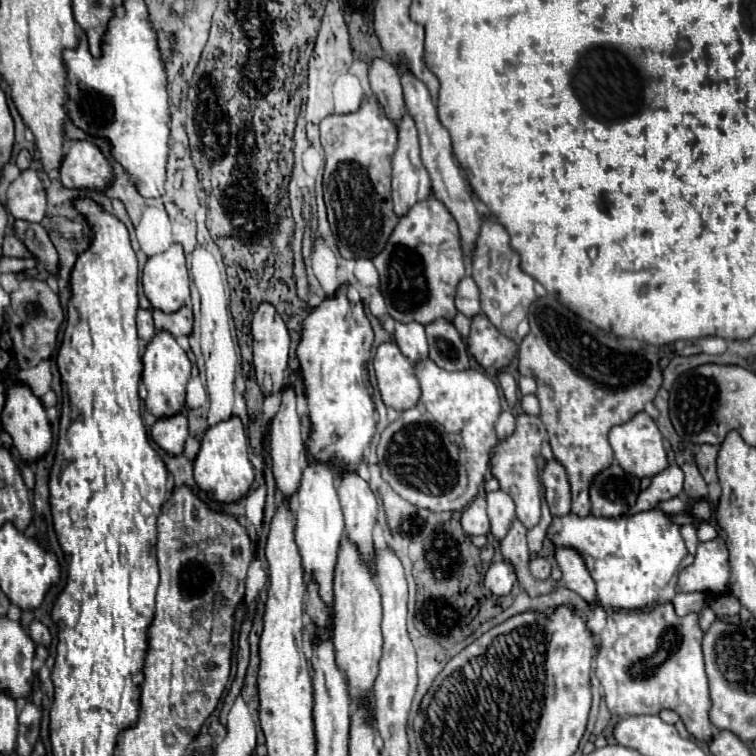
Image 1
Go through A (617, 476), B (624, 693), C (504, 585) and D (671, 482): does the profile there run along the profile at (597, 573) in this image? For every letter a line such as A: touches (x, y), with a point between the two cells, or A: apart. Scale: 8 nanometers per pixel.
A: touches (605, 516)
B: touches (637, 608)
C: apart
D: touches (638, 511)

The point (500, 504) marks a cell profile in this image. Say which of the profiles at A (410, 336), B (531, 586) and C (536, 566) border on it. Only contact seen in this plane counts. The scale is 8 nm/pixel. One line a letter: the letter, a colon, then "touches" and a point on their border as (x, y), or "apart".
A: apart
B: touches (507, 530)
C: apart

